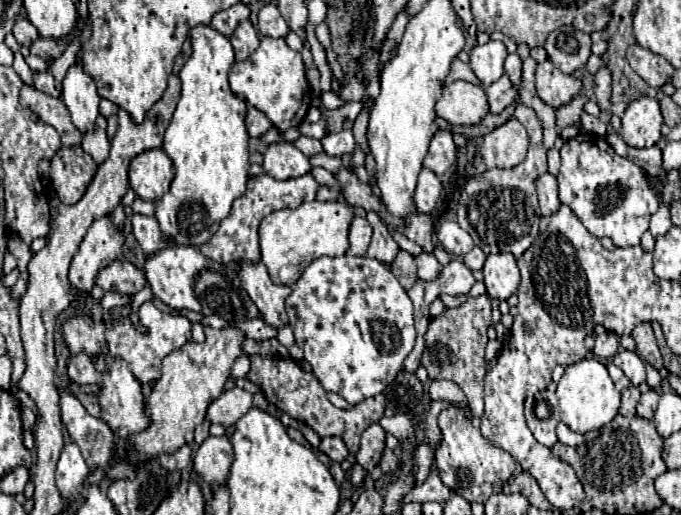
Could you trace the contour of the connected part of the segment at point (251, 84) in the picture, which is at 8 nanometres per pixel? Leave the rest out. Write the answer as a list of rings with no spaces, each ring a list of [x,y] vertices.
[[[263,37],[259,49],[245,61],[235,61],[229,71],[231,91],[249,107],[261,109],[281,133],[293,125],[301,125],[311,105],[311,89],[305,79],[305,65],[299,51],[287,47],[285,39]]]

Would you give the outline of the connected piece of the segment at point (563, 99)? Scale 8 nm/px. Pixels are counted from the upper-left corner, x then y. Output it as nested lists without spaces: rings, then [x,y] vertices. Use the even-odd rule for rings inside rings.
[[[549,59],[537,65],[535,85],[537,85],[539,97],[545,103],[549,103],[553,109],[561,109],[563,105],[569,105],[583,89],[581,79],[561,73]]]

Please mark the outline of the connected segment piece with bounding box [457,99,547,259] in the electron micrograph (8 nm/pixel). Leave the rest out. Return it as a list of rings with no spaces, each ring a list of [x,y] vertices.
[[[519,99],[513,105],[513,119],[521,121],[531,137],[529,153],[525,161],[513,169],[487,169],[485,173],[465,179],[457,199],[457,223],[473,237],[477,247],[489,247],[489,253],[513,253],[519,259],[539,233],[541,211],[537,205],[535,179],[547,173],[547,149],[543,147],[543,129],[537,113]]]

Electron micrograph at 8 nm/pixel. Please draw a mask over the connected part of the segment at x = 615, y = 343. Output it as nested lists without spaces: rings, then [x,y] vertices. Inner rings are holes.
[[[603,333],[603,335],[597,335],[595,337],[595,347],[593,347],[593,353],[599,357],[599,359],[609,359],[617,353],[619,349],[619,337],[615,333]]]

